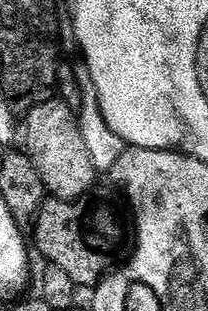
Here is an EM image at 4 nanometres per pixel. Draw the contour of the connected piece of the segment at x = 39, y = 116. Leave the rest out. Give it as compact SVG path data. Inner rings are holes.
M61 100L39 103L28 110L29 118L25 123L23 121L23 143L25 139L24 148L43 179L46 194L64 201L77 201L98 184L99 174L95 163L91 163L91 151L87 151L87 142L83 140L74 106L72 109Z

